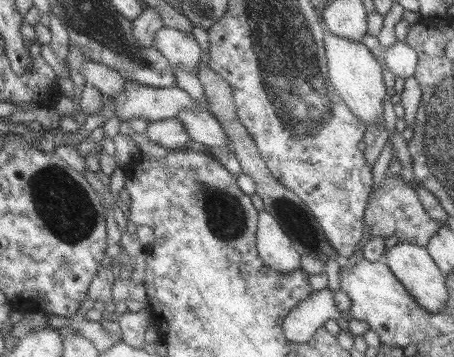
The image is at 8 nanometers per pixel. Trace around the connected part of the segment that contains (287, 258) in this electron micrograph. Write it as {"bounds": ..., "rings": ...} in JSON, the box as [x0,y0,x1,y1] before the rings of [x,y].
{"bounds":[254,210,299,274],"rings":[[[265,210],[258,212],[254,244],[258,258],[267,269],[282,274],[298,270],[299,254],[279,222]]]}

